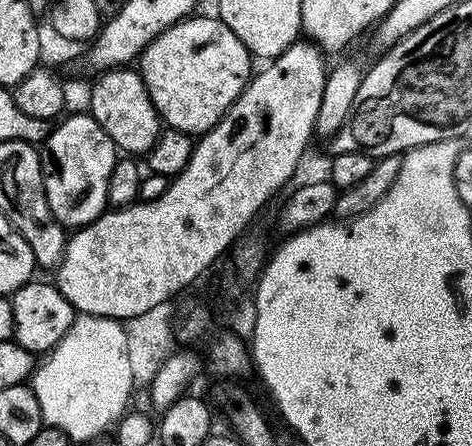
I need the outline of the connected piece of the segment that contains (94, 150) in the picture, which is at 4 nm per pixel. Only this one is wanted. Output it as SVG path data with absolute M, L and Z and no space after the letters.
M88 113L62 118L43 144L45 192L51 213L66 229L80 229L94 223L107 210L107 181L119 152L111 137Z

